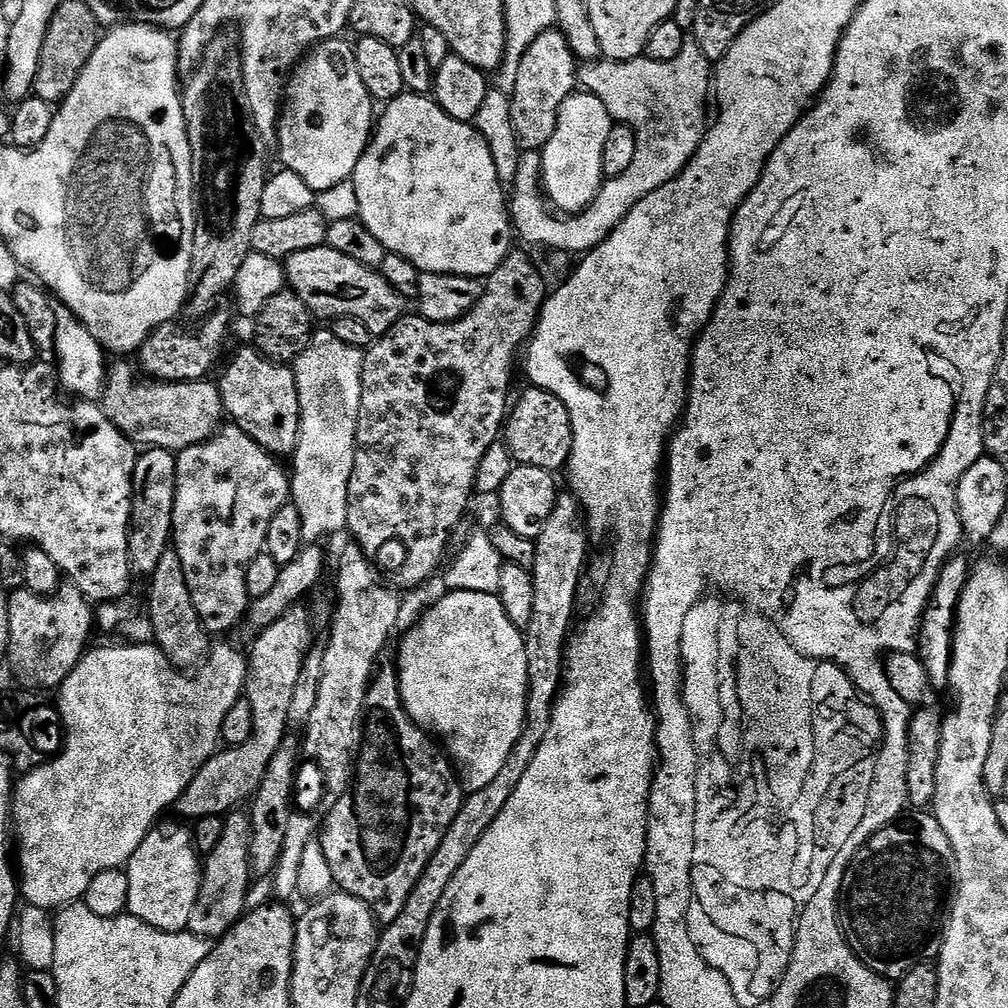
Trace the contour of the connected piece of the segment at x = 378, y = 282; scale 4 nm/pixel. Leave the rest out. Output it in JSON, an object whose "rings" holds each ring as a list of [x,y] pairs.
{"rings":[[[323,246],[299,250],[283,261],[286,284],[302,298],[309,312],[324,316],[346,316],[369,329],[373,337],[384,336],[405,315],[405,301],[385,282],[379,271],[338,254],[338,250]]]}

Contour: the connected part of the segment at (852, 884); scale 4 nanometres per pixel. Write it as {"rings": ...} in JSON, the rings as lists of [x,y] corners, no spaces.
{"rings":[[[916,814],[913,820],[906,820],[876,832],[853,855],[852,865],[844,875],[844,885],[840,887],[838,905],[840,926],[852,953],[869,970],[892,982],[899,981],[900,977],[914,970],[914,966],[932,964],[939,957],[954,903],[956,859],[946,830],[938,826],[936,817],[931,814]]]}

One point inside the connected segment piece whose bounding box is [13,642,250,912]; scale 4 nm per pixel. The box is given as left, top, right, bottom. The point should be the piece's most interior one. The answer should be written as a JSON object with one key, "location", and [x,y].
{"location":[136,730]}

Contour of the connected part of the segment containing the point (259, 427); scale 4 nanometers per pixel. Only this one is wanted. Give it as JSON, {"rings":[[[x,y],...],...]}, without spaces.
{"rings":[[[249,346],[229,362],[224,377],[218,380],[218,387],[225,413],[230,420],[232,416],[231,423],[235,427],[277,458],[288,458],[295,453],[300,433],[300,407],[291,367],[278,364],[259,348]]]}

